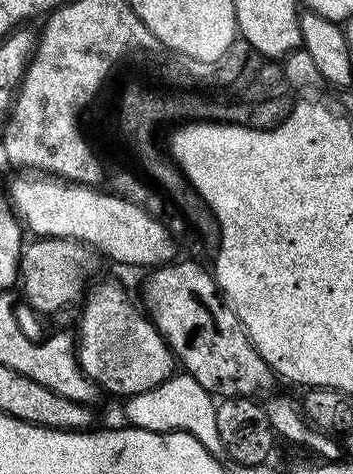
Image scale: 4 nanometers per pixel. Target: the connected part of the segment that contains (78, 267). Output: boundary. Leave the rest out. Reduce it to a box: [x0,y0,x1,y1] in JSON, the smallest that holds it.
[20,236,90,314]

